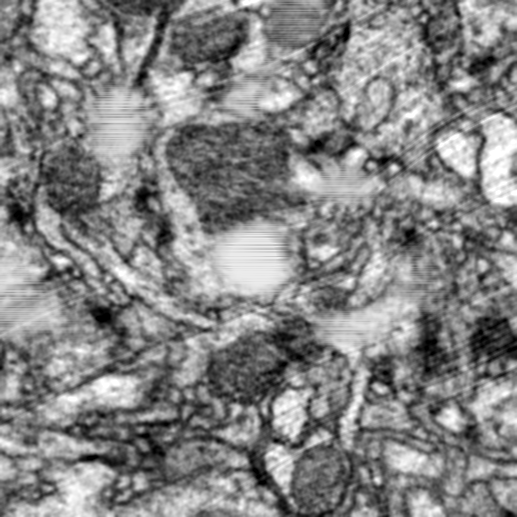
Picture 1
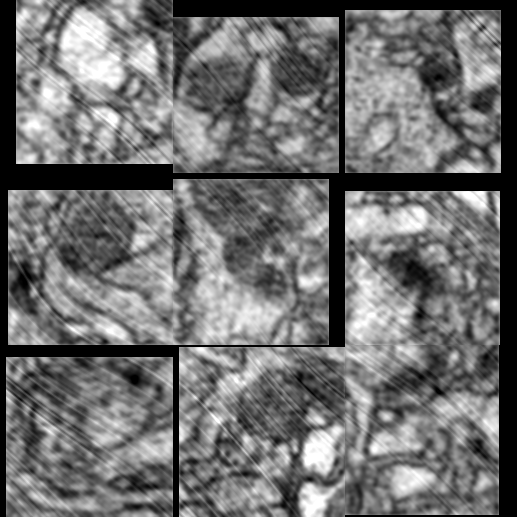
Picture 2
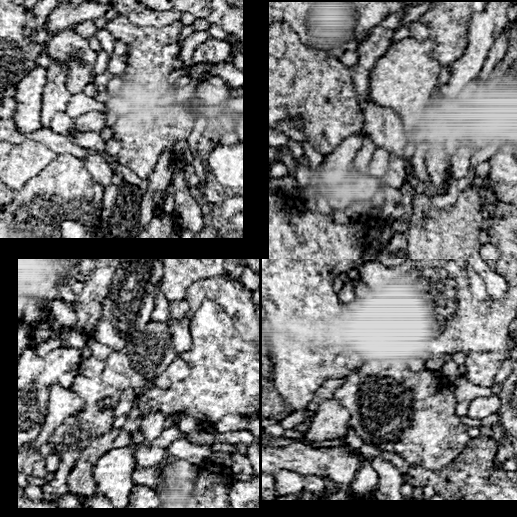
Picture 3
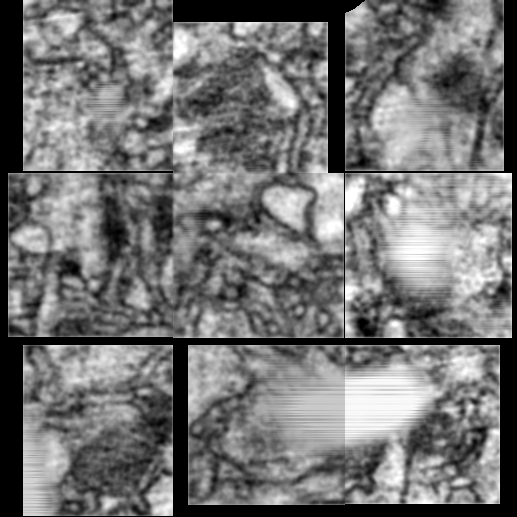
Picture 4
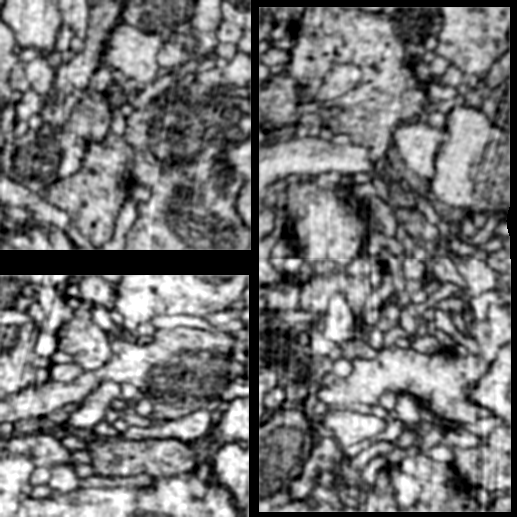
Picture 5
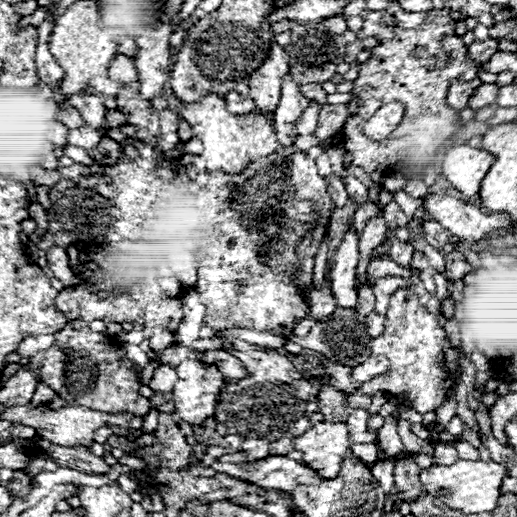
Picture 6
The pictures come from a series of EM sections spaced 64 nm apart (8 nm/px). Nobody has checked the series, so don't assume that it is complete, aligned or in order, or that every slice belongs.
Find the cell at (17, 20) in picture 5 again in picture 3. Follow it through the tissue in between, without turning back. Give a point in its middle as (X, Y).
(405, 79)

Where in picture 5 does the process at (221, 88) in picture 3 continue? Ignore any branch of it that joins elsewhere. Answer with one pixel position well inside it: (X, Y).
(452, 78)

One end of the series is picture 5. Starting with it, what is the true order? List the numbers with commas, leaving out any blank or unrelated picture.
5, 2, 1, 4, 6, 3

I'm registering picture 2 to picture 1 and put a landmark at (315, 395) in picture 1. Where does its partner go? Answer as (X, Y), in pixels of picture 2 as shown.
(344, 433)

